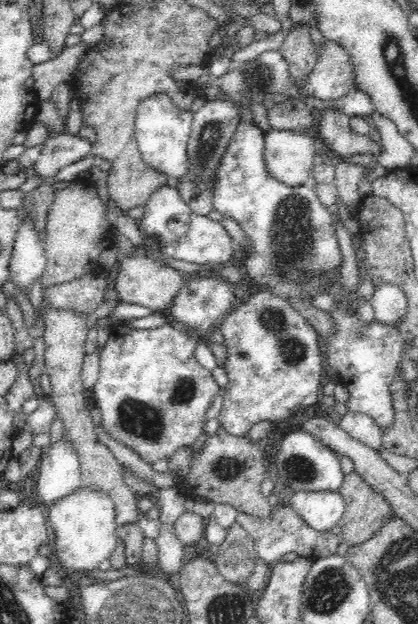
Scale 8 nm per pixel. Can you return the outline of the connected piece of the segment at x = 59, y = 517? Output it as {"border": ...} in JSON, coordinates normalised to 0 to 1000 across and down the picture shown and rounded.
{"border":[[[194,780],[187,788],[139,801],[117,814],[120,843],[129,848],[134,880],[127,883],[124,905],[132,912],[196,917],[225,913],[249,897],[261,897],[278,880],[282,843],[278,843],[278,809],[249,788]]]}

